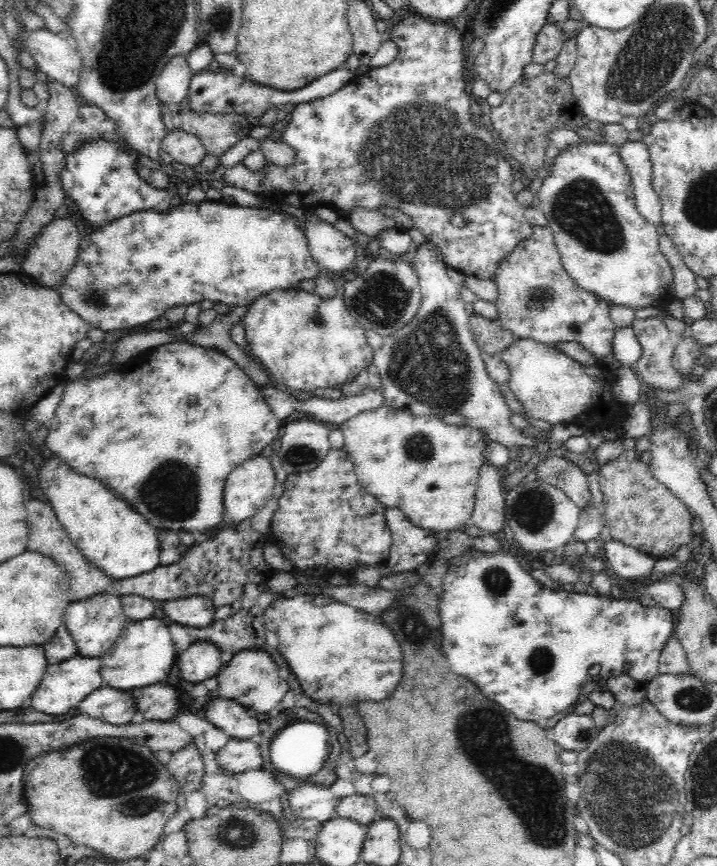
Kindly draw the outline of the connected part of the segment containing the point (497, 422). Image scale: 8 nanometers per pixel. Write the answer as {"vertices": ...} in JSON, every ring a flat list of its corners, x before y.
{"vertices":[[426,240,415,244,409,257,419,280,419,307,406,326,383,337,380,350,374,350,373,364,380,371,385,404,418,417,458,414,464,426,480,430,487,442,496,442,509,451,514,446,520,450,530,446,510,422,513,412,500,385,486,369,484,354,469,325,470,315,465,310,459,286,448,275,442,249]]}

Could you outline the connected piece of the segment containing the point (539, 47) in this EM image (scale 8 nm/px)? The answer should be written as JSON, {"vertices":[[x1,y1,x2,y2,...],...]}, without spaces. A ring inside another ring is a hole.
{"vertices":[[549,23,544,24,535,37,530,63,543,67,549,62,555,61,564,47,564,43,567,42,564,32]]}

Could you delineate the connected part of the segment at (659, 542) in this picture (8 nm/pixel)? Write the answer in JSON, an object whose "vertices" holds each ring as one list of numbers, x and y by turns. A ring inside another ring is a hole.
{"vertices":[[636,448,625,449,616,459,602,464,599,475,606,509,607,536,636,547,653,559,670,557,678,546,691,543,694,534,692,515,683,501,656,479,649,464,640,460,640,452]]}

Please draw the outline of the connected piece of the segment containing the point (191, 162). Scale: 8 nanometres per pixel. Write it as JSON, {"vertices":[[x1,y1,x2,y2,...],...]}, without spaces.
{"vertices":[[176,129,164,137,162,149,166,150,175,162,185,166,196,166,207,155,204,143,195,134]]}

